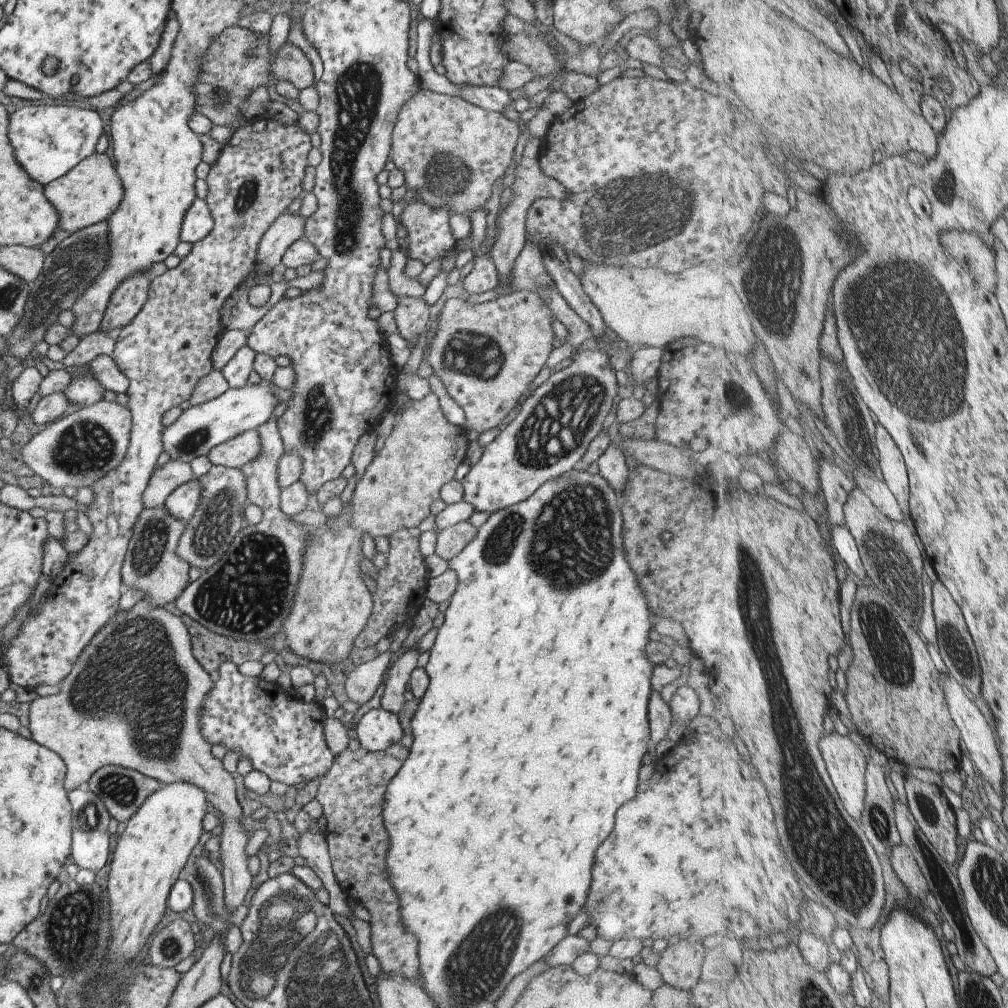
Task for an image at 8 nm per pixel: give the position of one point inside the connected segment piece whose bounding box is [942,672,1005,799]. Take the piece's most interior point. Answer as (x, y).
(981, 742)

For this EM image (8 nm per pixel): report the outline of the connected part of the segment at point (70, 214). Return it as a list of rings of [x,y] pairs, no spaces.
[[[93,153],[87,156],[79,164],[75,164],[65,176],[52,180],[43,188],[45,200],[48,200],[57,210],[57,216],[59,216],[57,228],[69,234],[105,221],[119,206],[122,194],[120,180],[105,153]]]

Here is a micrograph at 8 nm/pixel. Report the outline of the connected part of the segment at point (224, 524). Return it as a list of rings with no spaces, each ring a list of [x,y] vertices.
[[[211,465],[205,474],[194,479],[199,480],[201,484],[199,506],[189,518],[189,522],[184,524],[185,528],[177,540],[175,554],[179,556],[179,560],[185,560],[189,568],[195,567],[204,571],[223,556],[229,542],[232,542],[232,538],[243,527],[240,517],[241,510],[248,503],[247,490],[245,490],[245,476],[239,468]]]

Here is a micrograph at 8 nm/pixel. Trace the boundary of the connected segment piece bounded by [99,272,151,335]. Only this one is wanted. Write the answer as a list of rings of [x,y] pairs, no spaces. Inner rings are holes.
[[[137,272],[137,276],[129,276],[129,280],[123,280],[119,288],[113,290],[113,296],[109,296],[109,302],[99,324],[101,333],[114,334],[133,320],[145,302],[150,277],[151,275],[145,272]]]

